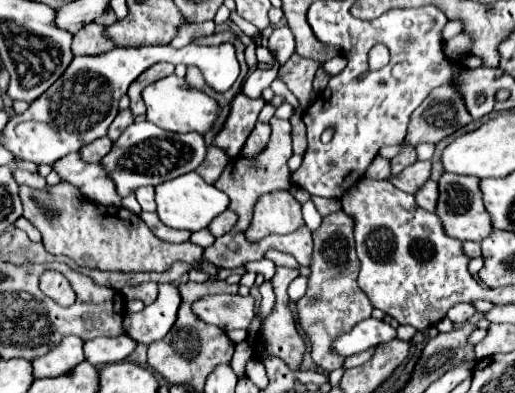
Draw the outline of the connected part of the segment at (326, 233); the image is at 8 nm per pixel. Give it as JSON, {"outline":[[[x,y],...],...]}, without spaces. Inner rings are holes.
{"outline":[[[335,211],[323,217],[323,225],[313,233],[315,241],[315,261],[311,263],[311,275],[309,275],[309,287],[307,293],[295,303],[295,315],[301,331],[309,339],[311,345],[311,357],[313,361],[333,371],[343,365],[343,357],[335,357],[331,353],[331,341],[339,333],[347,333],[363,319],[371,317],[371,303],[367,295],[357,285],[359,275],[359,259],[355,255],[355,237],[353,237],[355,221],[345,211]]]}

